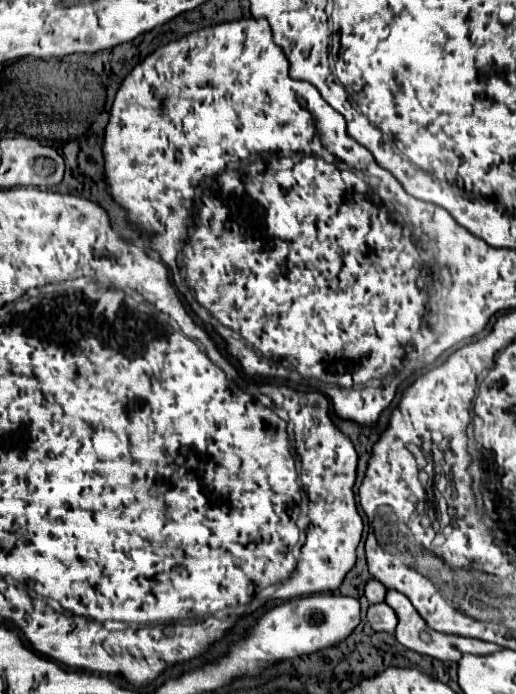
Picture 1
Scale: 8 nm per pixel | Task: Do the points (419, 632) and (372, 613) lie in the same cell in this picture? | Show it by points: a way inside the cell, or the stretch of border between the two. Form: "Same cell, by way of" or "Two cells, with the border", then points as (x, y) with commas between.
Two cells, with the border (385, 602), (391, 608), (393, 608), (394, 613), (397, 614), (398, 624), (396, 632), (394, 634)

